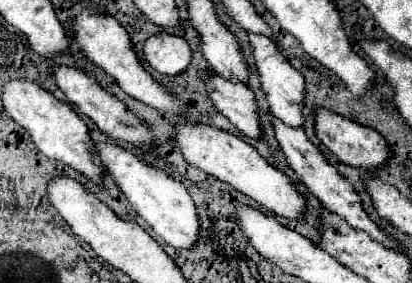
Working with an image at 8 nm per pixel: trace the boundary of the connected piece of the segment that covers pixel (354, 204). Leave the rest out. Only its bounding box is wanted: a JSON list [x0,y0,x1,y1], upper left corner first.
[270,114,396,248]

